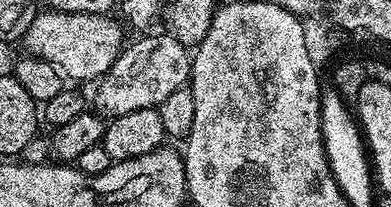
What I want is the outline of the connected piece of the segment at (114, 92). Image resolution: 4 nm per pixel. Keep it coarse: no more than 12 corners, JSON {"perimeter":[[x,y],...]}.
{"perimeter":[[140,35],[98,81],[104,117],[161,105],[190,81],[192,53]]}

